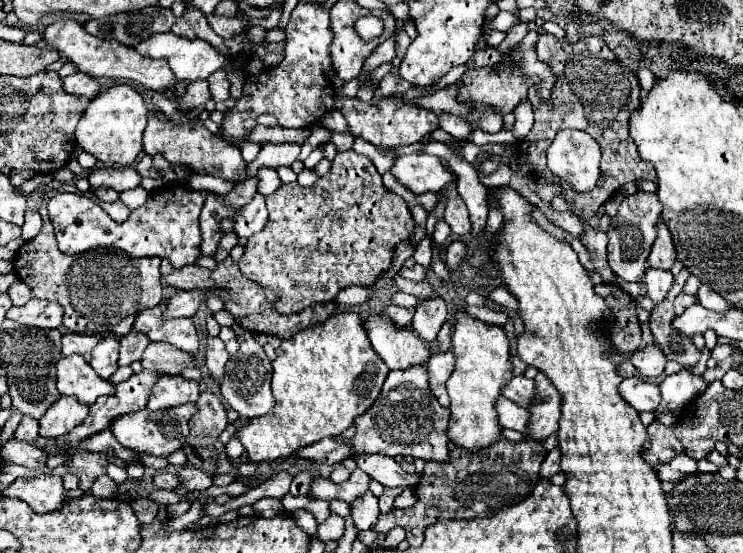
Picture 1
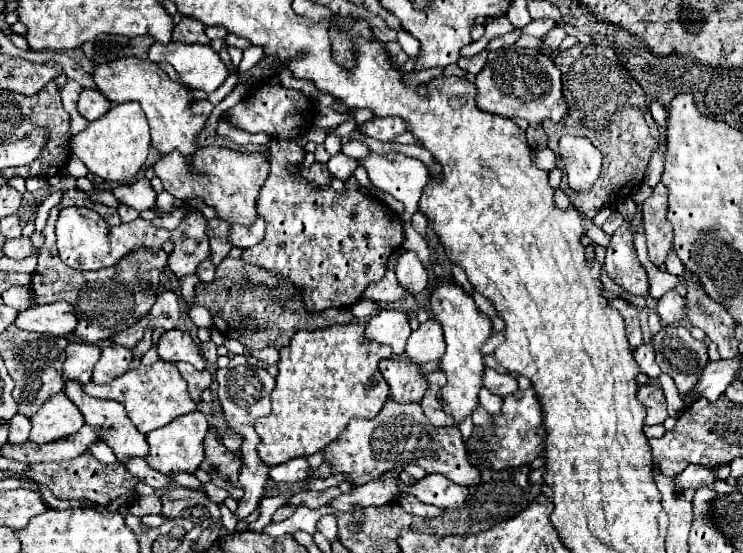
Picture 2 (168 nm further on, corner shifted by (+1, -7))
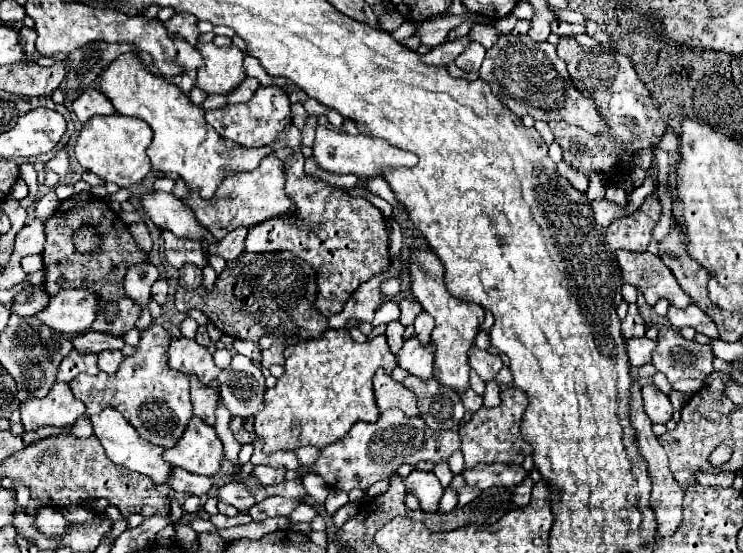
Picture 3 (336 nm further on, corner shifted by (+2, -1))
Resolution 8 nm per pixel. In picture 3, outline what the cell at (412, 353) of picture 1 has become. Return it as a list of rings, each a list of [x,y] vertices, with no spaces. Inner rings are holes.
[[[377,372],[373,378],[373,390],[379,412],[385,412],[389,408],[399,408],[407,416],[419,416],[419,408],[415,404],[415,394],[407,388],[403,388],[399,382],[393,382],[391,376],[385,372]]]

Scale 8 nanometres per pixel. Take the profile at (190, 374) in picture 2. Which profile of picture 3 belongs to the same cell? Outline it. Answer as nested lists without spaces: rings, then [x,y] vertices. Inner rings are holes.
[[[191,380],[191,402],[193,402],[193,414],[203,422],[207,422],[209,426],[215,426],[215,408],[219,404],[219,390],[199,388],[199,384]]]

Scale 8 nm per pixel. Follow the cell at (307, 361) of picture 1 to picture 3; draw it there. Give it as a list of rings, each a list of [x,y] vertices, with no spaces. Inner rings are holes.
[[[329,328],[323,336],[319,336],[319,340],[289,346],[285,350],[285,374],[271,390],[267,390],[265,408],[255,416],[255,432],[263,440],[263,452],[273,454],[277,450],[297,450],[301,446],[323,448],[343,438],[357,420],[375,422],[379,418],[379,410],[375,408],[373,376],[379,368],[383,368],[385,372],[393,372],[395,366],[397,360],[389,352],[385,336],[377,336],[367,340],[365,344],[359,344],[349,336],[347,328]]]

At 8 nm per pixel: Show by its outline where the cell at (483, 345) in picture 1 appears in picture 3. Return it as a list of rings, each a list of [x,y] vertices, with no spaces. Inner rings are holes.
[[[419,248],[413,252],[415,264],[409,264],[407,270],[411,274],[411,292],[417,298],[417,302],[423,306],[427,314],[435,318],[435,330],[431,334],[433,344],[433,358],[435,358],[435,370],[433,376],[439,384],[453,388],[455,392],[463,392],[469,386],[469,362],[467,352],[473,346],[475,334],[485,318],[485,310],[481,306],[467,306],[459,298],[451,296],[443,284],[443,266],[439,264],[439,258],[427,250]]]

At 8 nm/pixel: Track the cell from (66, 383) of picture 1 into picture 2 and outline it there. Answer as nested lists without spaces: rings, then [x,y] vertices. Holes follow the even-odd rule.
[[[68,380],[68,382],[64,384],[64,390],[62,390],[62,392],[80,408],[80,412],[82,412],[86,424],[110,428],[110,430],[102,430],[102,432],[100,432],[100,438],[114,450],[116,458],[118,458],[120,462],[124,462],[124,460],[130,458],[130,456],[140,456],[140,458],[144,458],[144,456],[148,454],[146,436],[140,434],[140,432],[132,426],[132,422],[128,420],[128,416],[126,416],[126,412],[124,412],[124,406],[120,406],[120,402],[114,402],[114,400],[94,398],[94,396],[90,396],[90,394],[86,394],[82,388],[84,388],[84,384],[80,384],[80,382],[76,382],[76,380]]]

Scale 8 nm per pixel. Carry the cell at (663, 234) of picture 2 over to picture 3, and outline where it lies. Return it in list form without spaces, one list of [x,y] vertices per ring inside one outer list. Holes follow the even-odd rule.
[[[647,196],[641,208],[627,216],[627,220],[617,220],[607,230],[607,242],[611,250],[631,250],[631,252],[645,252],[651,240],[653,226],[661,216],[659,200]]]

